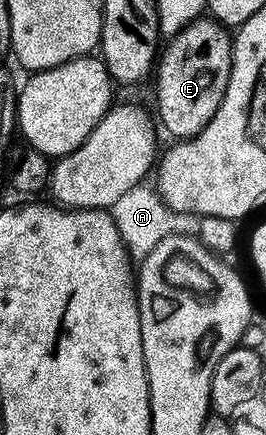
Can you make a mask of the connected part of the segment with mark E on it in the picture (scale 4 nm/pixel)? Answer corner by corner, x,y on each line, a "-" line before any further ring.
200,18
186,24
166,41
153,81
155,104
159,107
157,120
162,131
164,128
169,135
175,136
171,138
196,136
211,121
213,114
217,114
231,73
232,43
232,33
214,18

